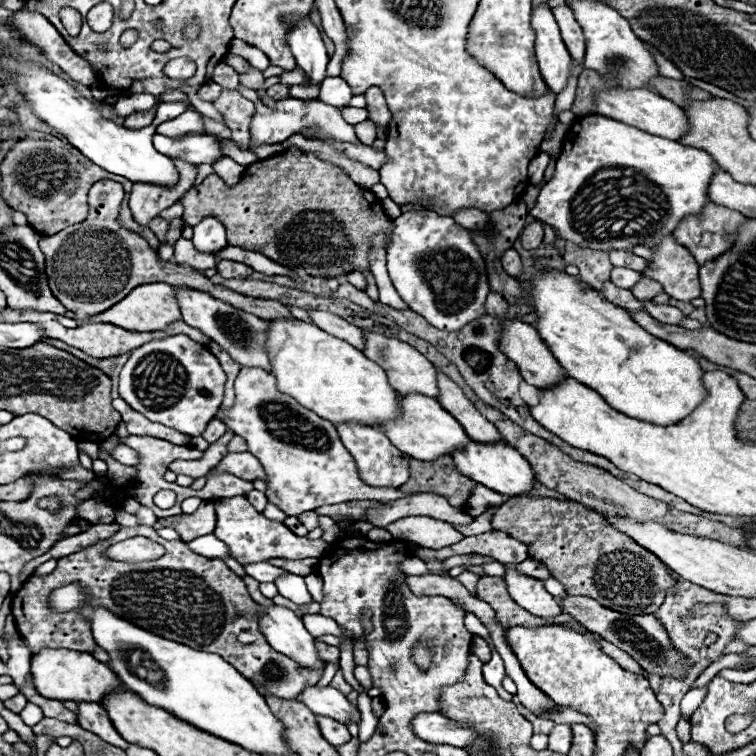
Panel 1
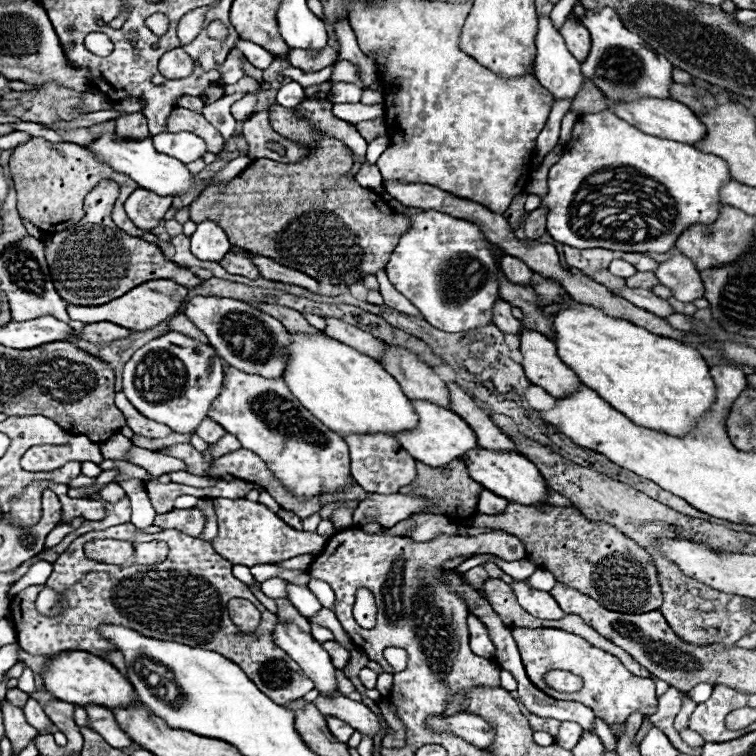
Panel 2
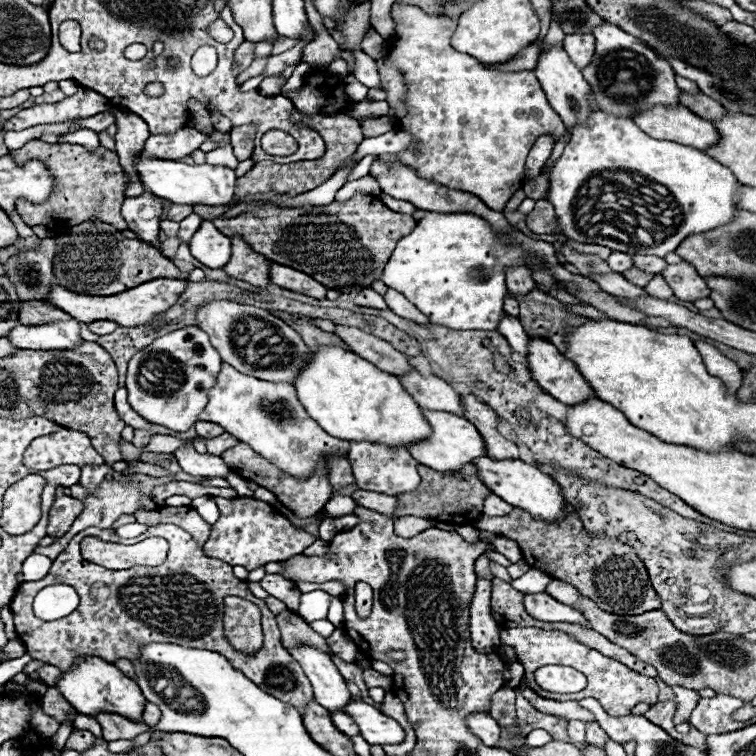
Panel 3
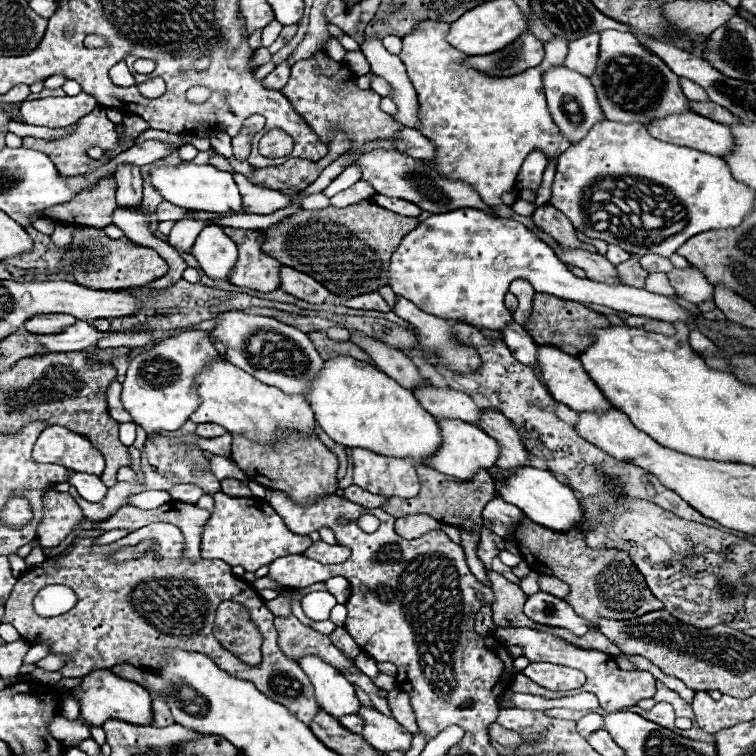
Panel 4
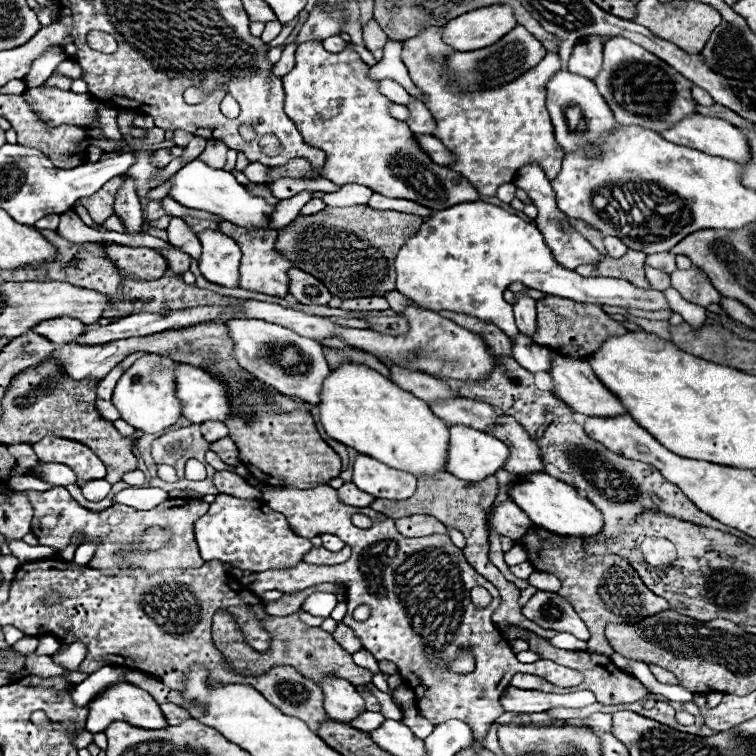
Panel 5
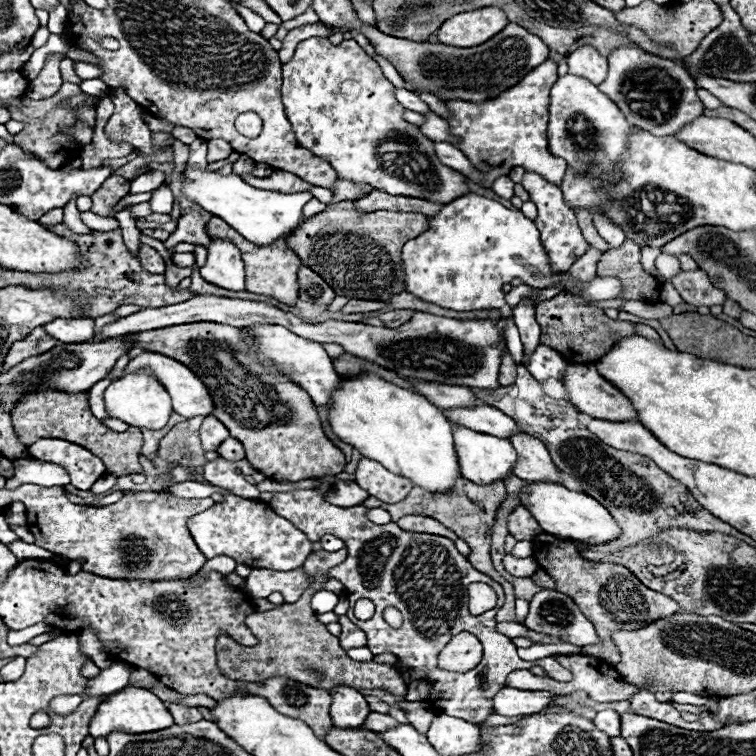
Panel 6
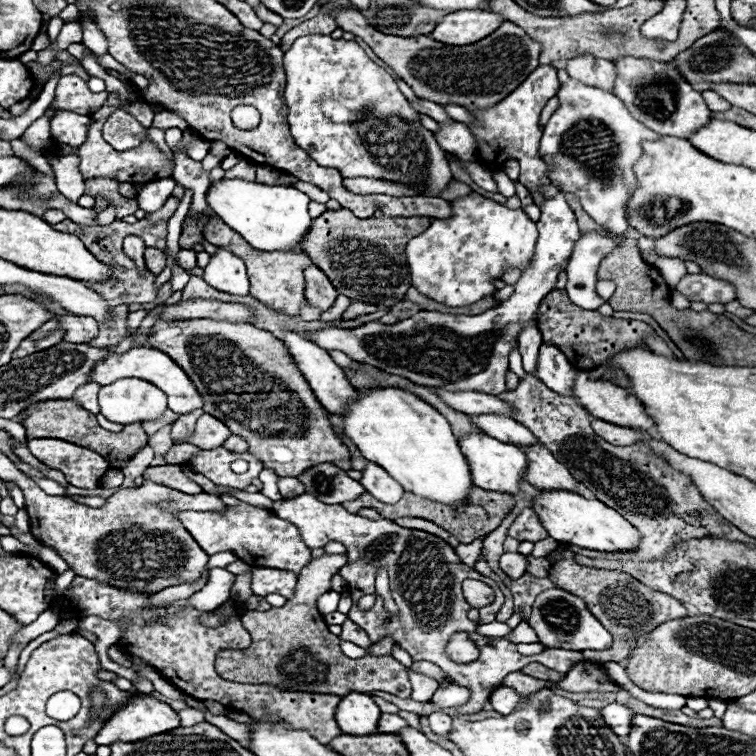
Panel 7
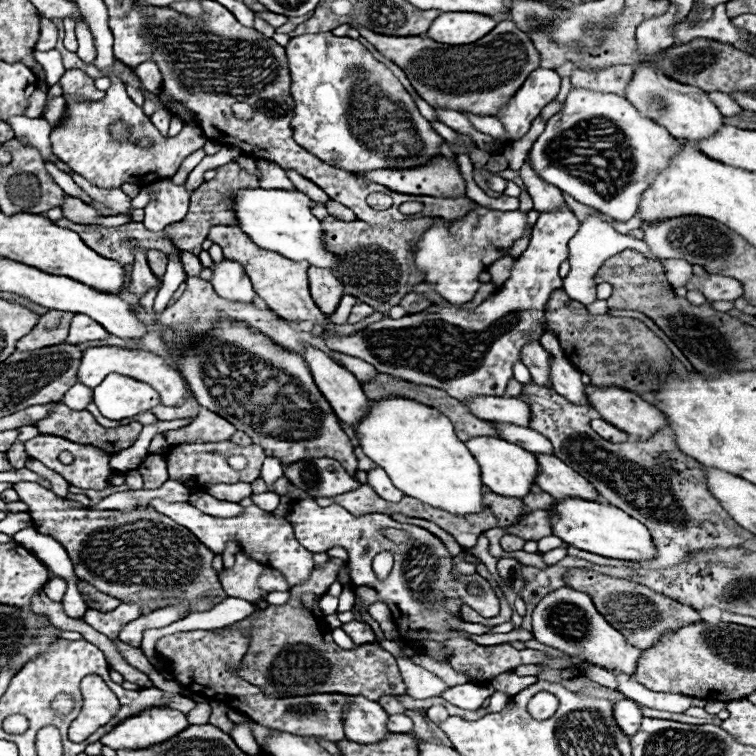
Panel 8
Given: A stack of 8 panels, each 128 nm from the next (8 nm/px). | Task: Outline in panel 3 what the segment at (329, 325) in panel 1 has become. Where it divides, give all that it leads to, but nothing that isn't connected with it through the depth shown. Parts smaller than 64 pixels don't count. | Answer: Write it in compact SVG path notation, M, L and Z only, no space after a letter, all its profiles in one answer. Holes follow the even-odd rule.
M336 324L334 334L340 336L350 346L352 352L370 360L372 364L376 364L384 372L390 372L394 376L402 376L410 370L408 356L404 356L402 352L392 348L392 344L388 344L388 342L384 342L372 334L362 332L360 328Z

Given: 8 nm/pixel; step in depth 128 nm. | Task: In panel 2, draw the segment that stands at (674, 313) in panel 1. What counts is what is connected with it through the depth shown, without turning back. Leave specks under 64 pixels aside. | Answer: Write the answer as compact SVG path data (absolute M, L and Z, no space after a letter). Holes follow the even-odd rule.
M622 288L622 290L616 290L616 292L618 292L618 296L626 298L632 304L636 304L638 308L644 308L644 310L660 316L660 318L668 318L670 314L674 314L674 308L666 300L654 296L650 290L642 290L642 288Z

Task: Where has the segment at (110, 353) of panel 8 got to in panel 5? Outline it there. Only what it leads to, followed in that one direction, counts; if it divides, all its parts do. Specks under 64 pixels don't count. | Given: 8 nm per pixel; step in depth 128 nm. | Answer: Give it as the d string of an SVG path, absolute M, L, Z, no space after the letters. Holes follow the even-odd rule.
M188 364L176 366L176 396L184 406L182 416L192 424L208 420L224 422L232 414L224 382L204 368Z

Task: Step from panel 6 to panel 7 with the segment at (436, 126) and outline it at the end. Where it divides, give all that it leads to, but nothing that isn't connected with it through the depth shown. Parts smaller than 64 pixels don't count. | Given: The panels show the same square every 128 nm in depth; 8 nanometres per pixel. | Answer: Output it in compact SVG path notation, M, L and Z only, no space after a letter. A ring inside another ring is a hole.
M462 122L440 124L440 128L438 128L438 132L434 132L434 136L446 152L456 154L462 162L476 160L476 142L466 124L462 124Z

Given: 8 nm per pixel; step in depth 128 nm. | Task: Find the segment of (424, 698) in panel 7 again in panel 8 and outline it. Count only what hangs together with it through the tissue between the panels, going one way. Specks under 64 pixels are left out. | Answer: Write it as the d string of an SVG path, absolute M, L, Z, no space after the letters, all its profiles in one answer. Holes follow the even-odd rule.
M396 658L396 660L408 688L406 694L410 694L412 698L418 698L418 700L434 698L434 696L440 696L448 688L438 676L424 670L422 666L416 666L410 658Z

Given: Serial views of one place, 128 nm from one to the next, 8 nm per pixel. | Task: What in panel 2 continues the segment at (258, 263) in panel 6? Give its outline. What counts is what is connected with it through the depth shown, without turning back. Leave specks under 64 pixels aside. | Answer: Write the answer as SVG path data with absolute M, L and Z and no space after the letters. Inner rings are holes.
M228 252L222 260L220 260L220 266L230 272L230 274L238 274L238 276L246 276L246 278L258 278L260 272L258 268L252 264L250 258L246 256L240 256L240 254L234 254L234 252Z

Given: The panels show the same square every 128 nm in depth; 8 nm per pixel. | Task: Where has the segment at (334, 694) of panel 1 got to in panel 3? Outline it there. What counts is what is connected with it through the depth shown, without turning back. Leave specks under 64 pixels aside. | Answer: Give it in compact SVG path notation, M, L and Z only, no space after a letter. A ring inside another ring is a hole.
M356 700L348 702L344 712L354 718L354 722L360 726L360 734L368 744L400 744L404 740L404 730L396 720L390 720L374 706Z

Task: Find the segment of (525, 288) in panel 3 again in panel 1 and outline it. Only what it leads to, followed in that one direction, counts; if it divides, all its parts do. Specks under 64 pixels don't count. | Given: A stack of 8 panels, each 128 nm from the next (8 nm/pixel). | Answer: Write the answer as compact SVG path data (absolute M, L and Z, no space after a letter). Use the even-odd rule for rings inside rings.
M510 248L510 250L506 250L506 252L502 254L502 266L504 266L504 270L506 270L510 276L518 276L518 274L520 274L522 262L520 262L520 256L518 256L518 252L516 252L514 248Z

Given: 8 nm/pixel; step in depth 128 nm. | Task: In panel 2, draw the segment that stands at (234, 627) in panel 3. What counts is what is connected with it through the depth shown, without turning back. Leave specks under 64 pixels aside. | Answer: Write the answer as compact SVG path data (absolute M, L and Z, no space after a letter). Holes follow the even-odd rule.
M234 598L228 602L228 612L230 612L230 618L232 622L244 632L254 632L258 622L260 622L260 612L248 602L248 600L242 600L242 598Z

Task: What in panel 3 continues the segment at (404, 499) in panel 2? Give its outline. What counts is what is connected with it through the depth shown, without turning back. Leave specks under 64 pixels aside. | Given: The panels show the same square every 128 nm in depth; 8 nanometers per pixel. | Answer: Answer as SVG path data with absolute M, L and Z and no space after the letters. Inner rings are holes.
M356 490L354 496L352 496L360 506L368 508L368 510L374 510L378 514L384 514L386 518L396 518L394 512L396 512L396 498L394 496L388 496L377 492L364 492L364 490Z

